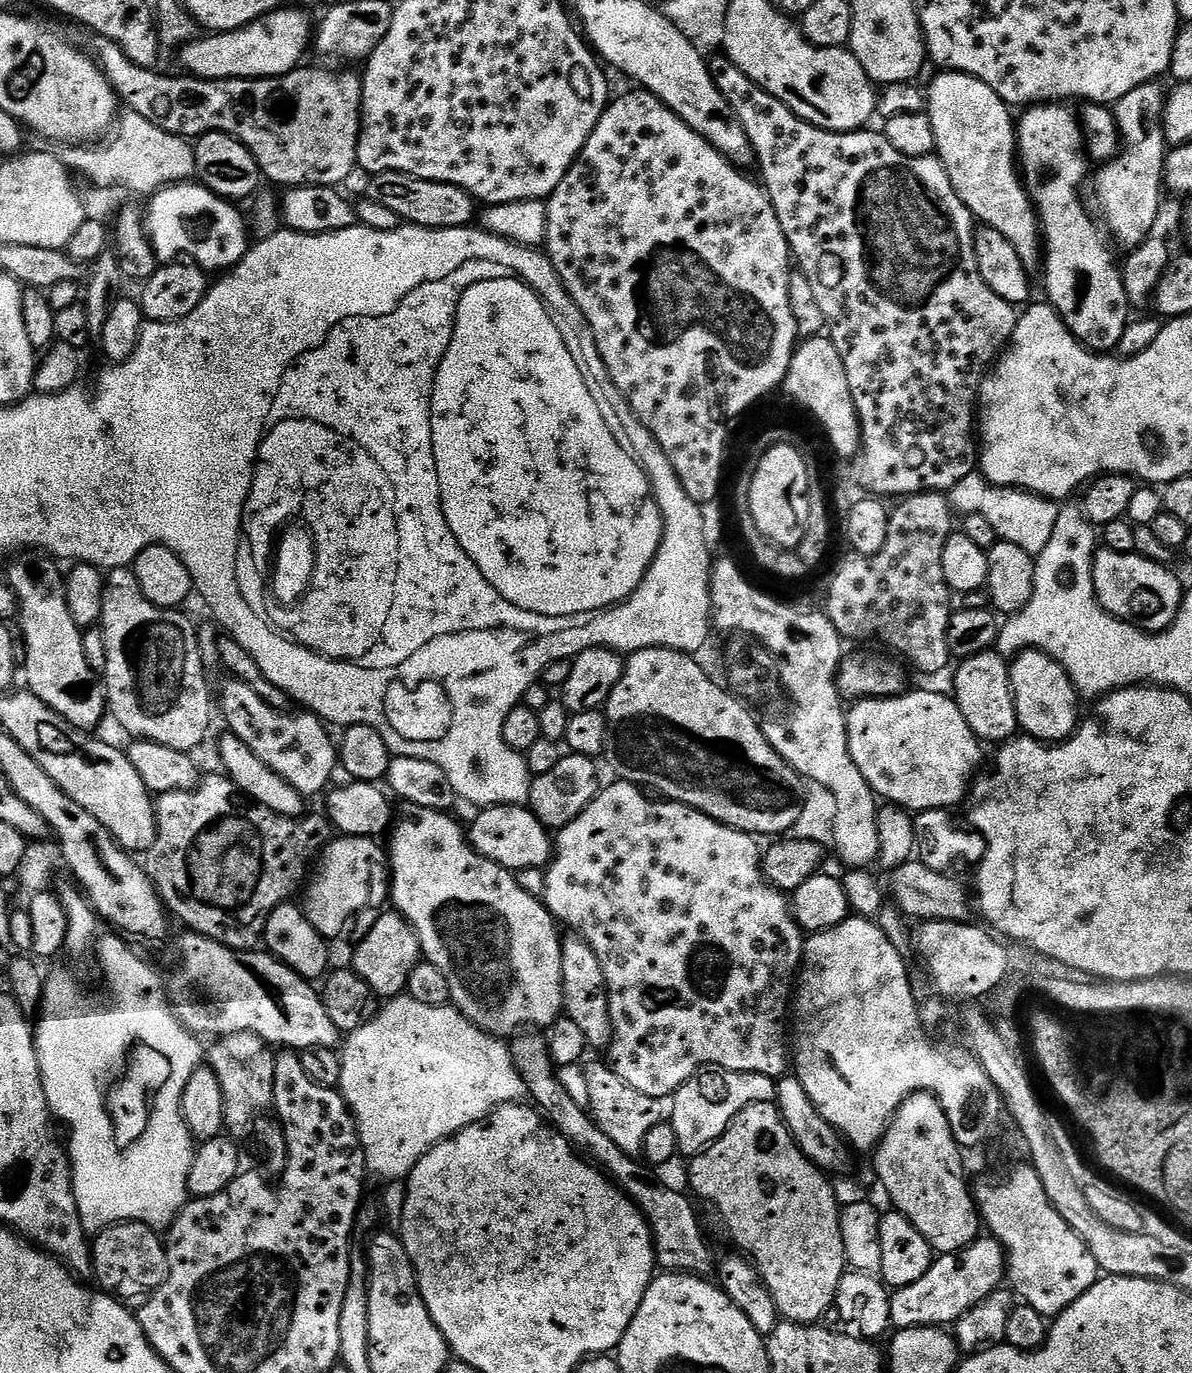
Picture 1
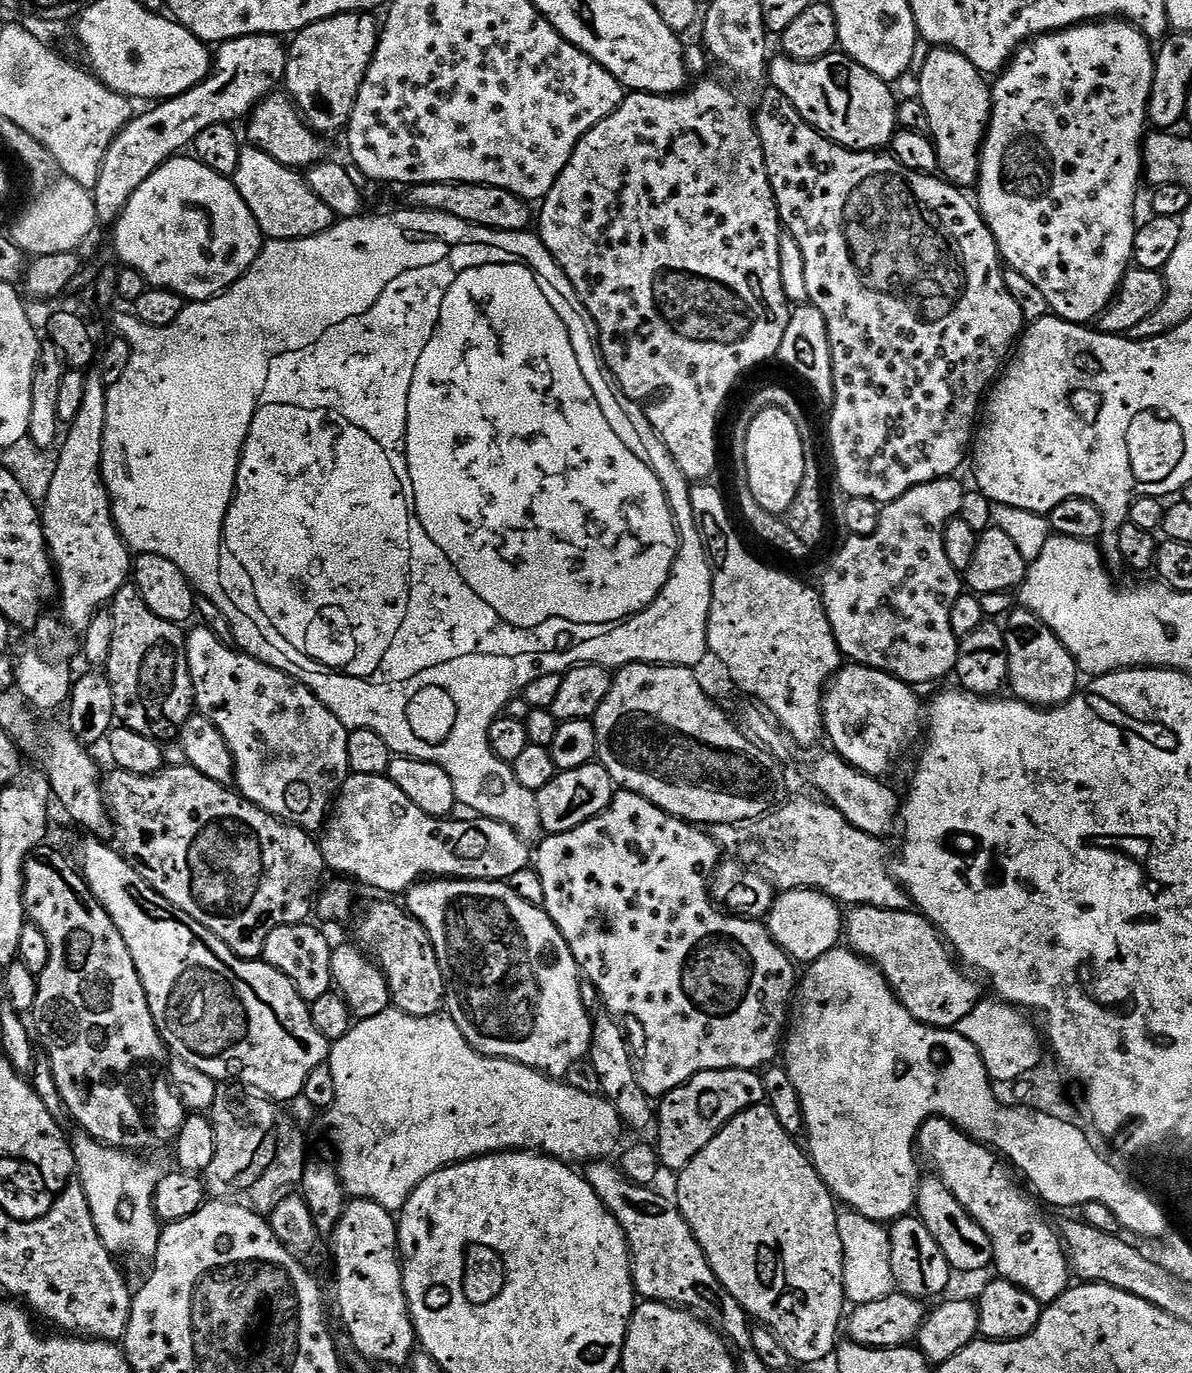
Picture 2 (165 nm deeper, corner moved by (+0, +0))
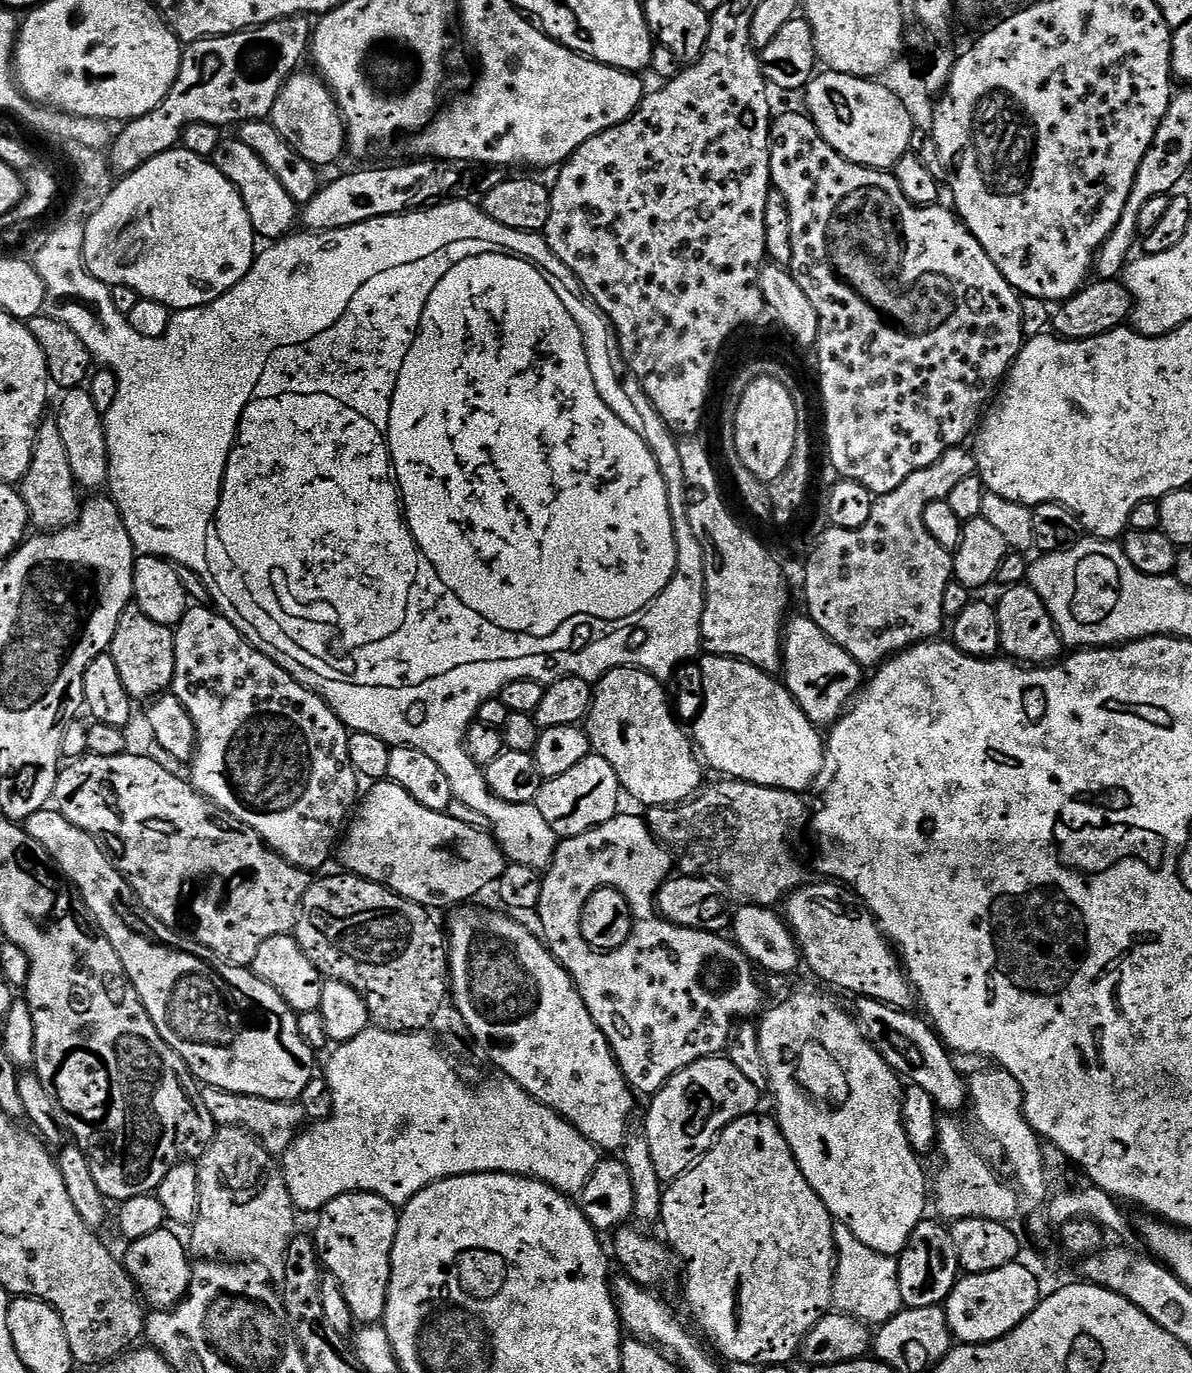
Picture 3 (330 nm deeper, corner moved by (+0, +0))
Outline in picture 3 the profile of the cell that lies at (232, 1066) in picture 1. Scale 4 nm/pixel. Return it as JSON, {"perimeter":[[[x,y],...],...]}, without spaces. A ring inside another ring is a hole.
{"perimeter":[[[221,1127],[212,1140],[208,1151],[198,1161],[200,1170],[200,1208],[199,1217],[191,1230],[191,1253],[200,1260],[208,1262],[247,1262],[262,1267],[273,1281],[283,1281],[284,1260],[296,1228],[298,1209],[292,1203],[290,1190],[286,1188],[286,1178],[281,1161],[260,1143],[259,1137],[245,1128]]]}

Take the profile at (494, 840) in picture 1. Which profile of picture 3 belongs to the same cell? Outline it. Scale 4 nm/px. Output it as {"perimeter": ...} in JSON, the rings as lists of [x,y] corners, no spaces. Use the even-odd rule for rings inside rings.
{"perimeter":[[[375,781],[369,788],[371,789],[363,795],[340,844],[338,856],[341,856],[345,866],[343,869],[347,873],[387,887],[430,910],[475,901],[472,899],[479,892],[486,891],[491,884],[493,887],[499,881],[506,867],[506,857],[491,831],[483,832],[453,814],[428,810],[392,781]]]}

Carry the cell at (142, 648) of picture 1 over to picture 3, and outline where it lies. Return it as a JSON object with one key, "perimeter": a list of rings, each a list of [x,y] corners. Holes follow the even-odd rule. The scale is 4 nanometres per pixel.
{"perimeter":[[[129,606],[118,622],[110,654],[118,666],[118,674],[122,674],[122,684],[133,701],[147,701],[171,689],[172,679],[176,676],[176,637],[169,625],[154,622],[139,608]]]}

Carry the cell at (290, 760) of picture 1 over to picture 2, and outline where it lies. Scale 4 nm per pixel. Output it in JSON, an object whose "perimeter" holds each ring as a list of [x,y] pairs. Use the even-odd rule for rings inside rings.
{"perimeter":[[[198,626],[193,632],[189,631],[186,643],[188,669],[196,695],[195,711],[214,722],[222,738],[226,738],[236,763],[234,784],[240,795],[271,816],[295,824],[297,828],[323,829],[340,788],[350,775],[349,729],[305,684],[274,666],[255,660],[247,652],[237,650],[231,643],[224,643],[211,629]]]}

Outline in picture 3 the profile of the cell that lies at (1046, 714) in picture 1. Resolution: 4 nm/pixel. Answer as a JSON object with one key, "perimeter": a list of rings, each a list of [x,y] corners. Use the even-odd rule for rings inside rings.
{"perimeter":[[[1021,582],[1008,588],[998,599],[998,630],[1000,647],[1005,657],[1024,666],[1048,666],[1059,661],[1062,656],[1062,641],[1050,610],[1038,598],[1038,594],[1027,583]]]}

